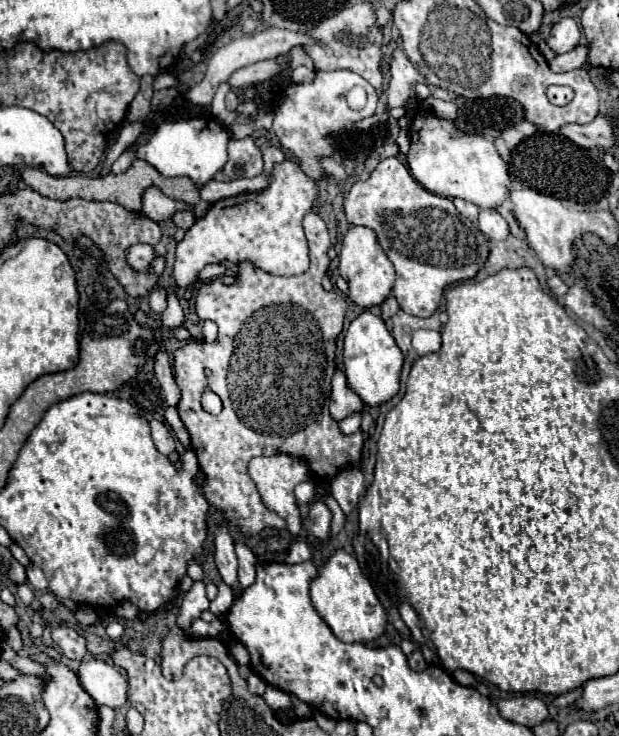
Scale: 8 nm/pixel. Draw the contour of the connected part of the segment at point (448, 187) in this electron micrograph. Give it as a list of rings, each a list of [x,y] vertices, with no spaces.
[[[431,112],[415,116],[411,126],[411,150],[407,154],[409,170],[425,190],[447,198],[463,198],[479,208],[497,208],[509,198],[511,176],[507,164],[499,156],[493,140],[461,134],[453,130],[453,122]]]

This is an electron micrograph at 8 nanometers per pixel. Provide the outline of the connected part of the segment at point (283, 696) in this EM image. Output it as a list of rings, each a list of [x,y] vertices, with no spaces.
[[[269,686],[267,692],[263,694],[263,698],[265,698],[265,702],[267,702],[267,706],[271,710],[281,710],[281,708],[289,708],[291,706],[289,694],[285,690],[281,690],[281,688],[275,688],[275,686]]]

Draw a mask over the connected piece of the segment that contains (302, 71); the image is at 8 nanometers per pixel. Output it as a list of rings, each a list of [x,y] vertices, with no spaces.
[[[299,66],[295,72],[293,72],[293,82],[295,84],[307,84],[315,78],[315,70],[309,70],[305,66]]]

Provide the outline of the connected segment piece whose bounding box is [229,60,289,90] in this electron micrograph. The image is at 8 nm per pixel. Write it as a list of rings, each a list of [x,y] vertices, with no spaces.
[[[265,60],[265,62],[257,62],[253,66],[245,66],[245,70],[237,70],[233,74],[233,78],[229,78],[229,84],[237,90],[251,86],[251,84],[259,84],[265,82],[269,78],[273,78],[275,74],[283,72],[285,68],[289,68],[289,62],[277,62],[277,60]]]

